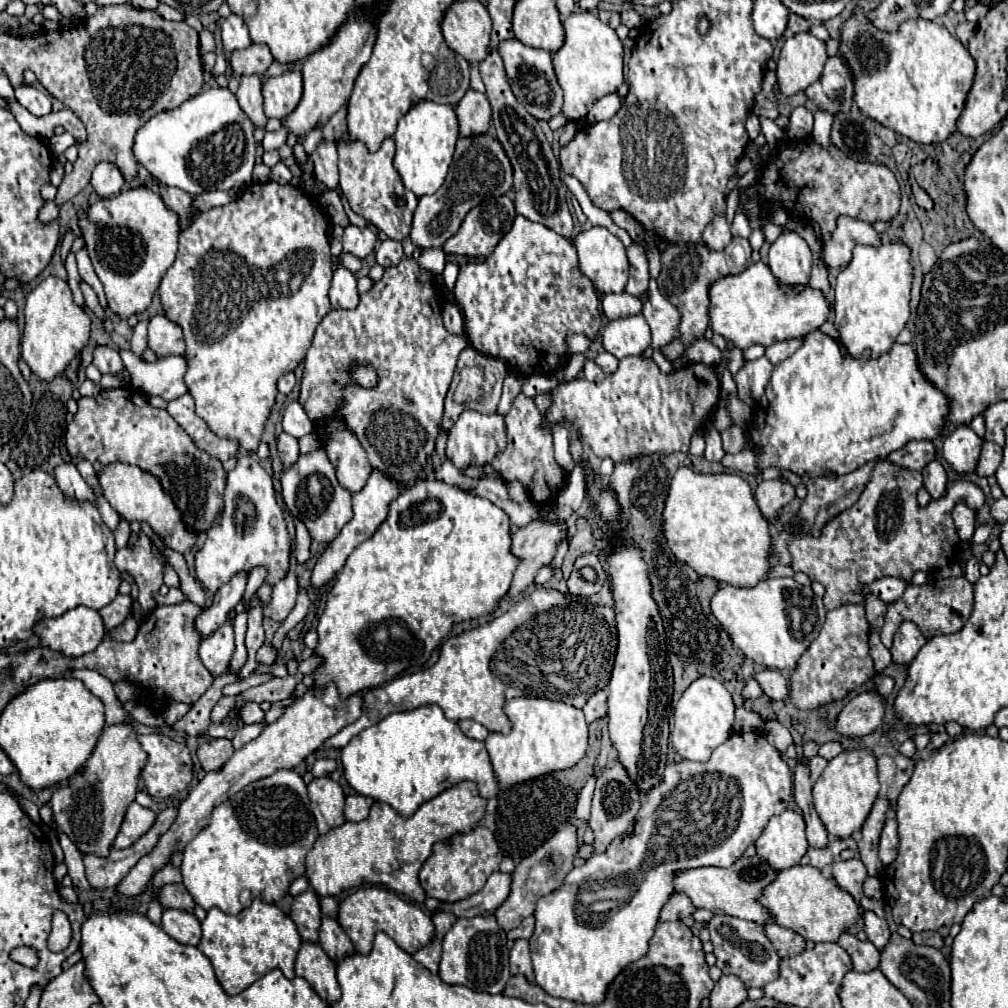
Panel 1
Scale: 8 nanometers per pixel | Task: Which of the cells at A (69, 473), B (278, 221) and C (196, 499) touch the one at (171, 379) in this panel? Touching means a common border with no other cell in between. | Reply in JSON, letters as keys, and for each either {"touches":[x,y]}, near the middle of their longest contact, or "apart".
{"A":"apart","B":{"touches":[185,373]},"C":{"touches":[138,391]}}

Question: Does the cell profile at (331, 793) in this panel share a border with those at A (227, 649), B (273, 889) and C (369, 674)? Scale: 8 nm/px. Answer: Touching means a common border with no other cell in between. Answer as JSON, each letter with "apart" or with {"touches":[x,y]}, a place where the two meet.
{"A":"apart","B":{"touches":[311,811]},"C":"apart"}

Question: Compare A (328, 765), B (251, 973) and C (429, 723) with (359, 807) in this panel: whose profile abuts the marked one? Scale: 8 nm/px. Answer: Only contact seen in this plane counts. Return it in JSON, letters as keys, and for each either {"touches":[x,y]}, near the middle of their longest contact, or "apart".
{"A":"apart","B":"apart","C":{"touches":[366,795]}}

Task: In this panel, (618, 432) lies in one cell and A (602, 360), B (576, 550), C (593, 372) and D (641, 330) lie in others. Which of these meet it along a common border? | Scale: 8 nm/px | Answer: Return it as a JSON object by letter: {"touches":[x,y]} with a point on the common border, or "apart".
{"A":{"touches":[615,369]},"B":"apart","C":{"touches":[593,382]},"D":{"touches":[630,355]}}

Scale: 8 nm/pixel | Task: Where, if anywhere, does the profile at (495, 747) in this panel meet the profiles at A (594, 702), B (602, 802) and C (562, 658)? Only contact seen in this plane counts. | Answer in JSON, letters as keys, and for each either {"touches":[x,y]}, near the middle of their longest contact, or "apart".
{"A":{"touches":[584,716]},"B":"apart","C":{"touches":[532,697]}}

